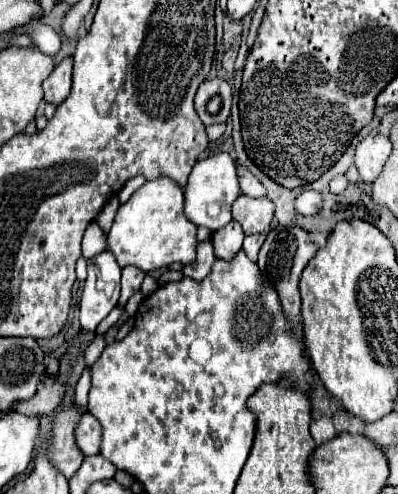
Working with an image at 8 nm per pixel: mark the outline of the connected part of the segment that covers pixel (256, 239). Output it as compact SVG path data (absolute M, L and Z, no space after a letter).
M252 234L252 236L246 236L246 238L244 238L244 252L246 252L246 256L248 256L252 262L256 262L258 250L260 250L264 238L266 238L266 234Z

